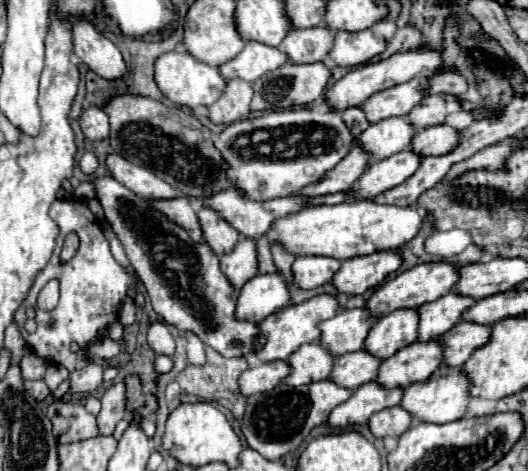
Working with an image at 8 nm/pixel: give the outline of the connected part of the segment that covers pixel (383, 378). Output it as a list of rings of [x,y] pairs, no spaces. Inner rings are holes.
[[[436,338],[428,342],[412,342],[382,362],[376,380],[386,388],[406,388],[414,382],[428,380],[430,374],[442,366],[442,356],[444,346]]]

